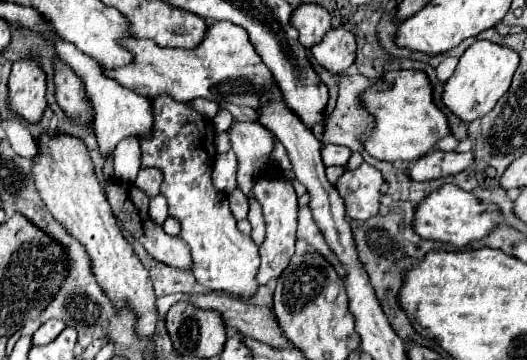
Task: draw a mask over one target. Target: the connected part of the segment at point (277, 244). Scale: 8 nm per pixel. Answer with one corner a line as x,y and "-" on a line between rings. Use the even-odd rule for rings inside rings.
260,177
254,185
254,195
262,205
264,219
266,219
266,239
260,245
262,265
258,271
258,283
268,285
270,279
278,279
278,275
288,267
294,255
294,241
296,241
296,223
298,223
298,197
294,187
288,181
276,177

